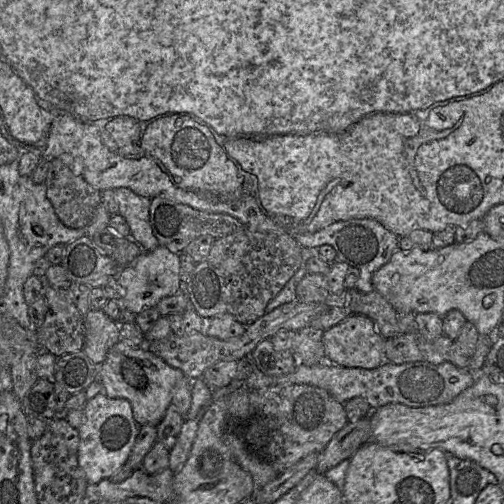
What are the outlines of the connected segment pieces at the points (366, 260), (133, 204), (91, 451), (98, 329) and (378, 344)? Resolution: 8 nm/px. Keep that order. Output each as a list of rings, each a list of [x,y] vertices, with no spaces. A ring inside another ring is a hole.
[[[372,218],[339,221],[330,224],[317,232],[293,234],[293,237],[302,246],[301,265],[294,276],[283,287],[283,289],[267,304],[265,313],[269,313],[280,305],[292,302],[297,299],[296,287],[308,273],[307,262],[312,257],[308,248],[319,248],[324,244],[332,246],[337,252],[336,261],[344,262],[360,271],[360,277],[356,283],[356,287],[354,288],[360,293],[369,293],[374,290],[372,284],[373,274],[390,260],[395,251],[400,250],[400,237],[386,229],[381,223]]]
[[[129,188],[114,189],[115,198],[119,204],[119,213],[127,221],[130,237],[139,244],[144,251],[156,249],[160,243],[153,234],[150,225],[151,199],[141,196]]]
[[[100,392],[87,401],[83,423],[78,428],[78,464],[88,483],[97,484],[103,479],[110,479],[121,469],[129,459],[139,428],[127,399],[109,398],[105,392]]]
[[[90,309],[84,318],[83,351],[96,365],[101,365],[108,351],[121,339],[120,326],[102,309]]]
[[[352,314],[323,332],[325,356],[329,362],[348,367],[374,369],[385,361],[386,340],[378,332],[373,320],[365,315]]]

